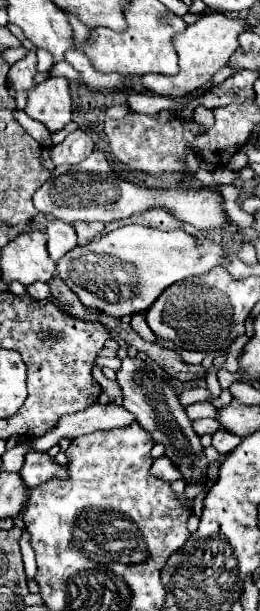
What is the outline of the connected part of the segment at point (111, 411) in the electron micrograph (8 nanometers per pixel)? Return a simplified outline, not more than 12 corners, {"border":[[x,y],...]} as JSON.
{"border":[[96,402],[64,416],[56,430],[28,442],[48,452],[62,438],[130,426],[136,420],[122,404]]}

